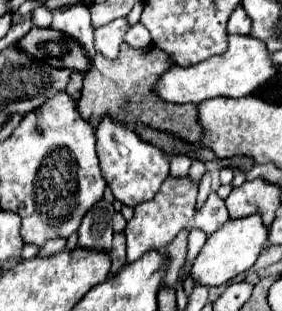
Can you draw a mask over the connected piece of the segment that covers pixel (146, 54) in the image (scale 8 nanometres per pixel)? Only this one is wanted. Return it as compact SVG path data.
M127 43L121 45L117 59L105 59L103 55L97 55L91 69L85 73L83 79L83 91L81 99L77 101L79 115L91 123L93 129L97 129L99 121L103 117L111 117L117 123L137 123L143 121L143 125L165 131L175 135L181 141L195 143L201 137L201 127L197 123L197 111L189 103L185 107L173 107L173 103L161 103L157 95L153 95L153 83L169 69L169 55L161 51L159 47L153 47L149 51L133 49Z

